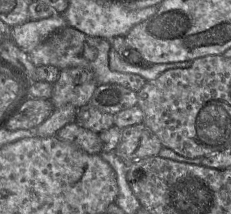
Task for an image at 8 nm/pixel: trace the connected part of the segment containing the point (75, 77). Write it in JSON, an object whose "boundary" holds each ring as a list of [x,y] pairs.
{"boundary":[[[79,67],[65,68],[60,70],[59,78],[53,84],[53,93],[50,100],[54,108],[60,108],[67,104],[80,108],[89,103],[96,86],[97,81],[91,71]]]}

